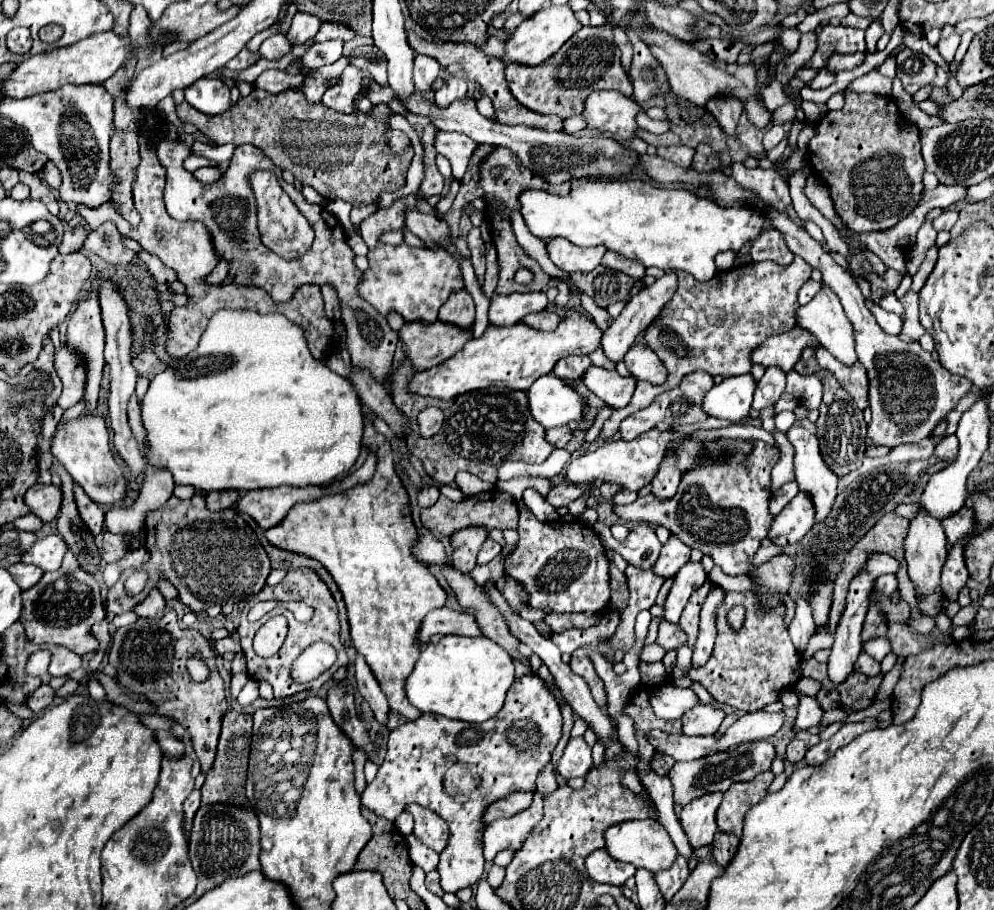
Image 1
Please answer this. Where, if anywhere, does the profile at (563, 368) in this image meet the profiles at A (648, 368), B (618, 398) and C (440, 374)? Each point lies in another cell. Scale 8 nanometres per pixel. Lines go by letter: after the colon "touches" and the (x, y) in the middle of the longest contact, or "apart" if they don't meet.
A: apart
B: touches (584, 371)
C: touches (565, 356)

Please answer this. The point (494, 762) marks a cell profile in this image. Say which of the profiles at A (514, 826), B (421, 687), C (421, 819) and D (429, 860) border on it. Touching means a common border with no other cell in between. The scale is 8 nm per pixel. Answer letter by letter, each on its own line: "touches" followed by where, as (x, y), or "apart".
A: touches (483, 844)
B: touches (500, 709)
C: touches (437, 815)
D: touches (438, 861)

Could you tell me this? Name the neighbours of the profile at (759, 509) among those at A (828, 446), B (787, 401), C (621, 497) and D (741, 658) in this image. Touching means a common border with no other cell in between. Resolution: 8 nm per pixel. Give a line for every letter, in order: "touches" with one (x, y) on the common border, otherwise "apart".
A: apart
B: apart
C: touches (626, 503)
D: touches (765, 612)

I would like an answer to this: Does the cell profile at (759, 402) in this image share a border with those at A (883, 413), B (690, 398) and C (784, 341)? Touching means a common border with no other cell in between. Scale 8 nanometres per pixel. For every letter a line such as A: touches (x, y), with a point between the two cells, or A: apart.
A: apart
B: apart
C: touches (778, 366)

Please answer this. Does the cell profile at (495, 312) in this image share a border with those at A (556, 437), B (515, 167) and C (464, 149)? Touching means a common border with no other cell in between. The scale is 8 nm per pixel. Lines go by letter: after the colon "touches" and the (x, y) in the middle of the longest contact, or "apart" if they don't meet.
A: apart
B: touches (519, 291)
C: apart

